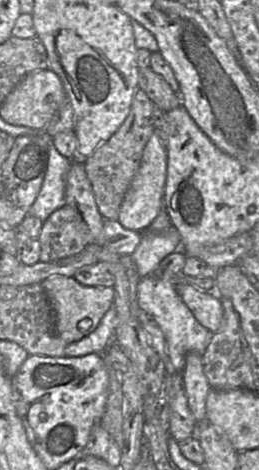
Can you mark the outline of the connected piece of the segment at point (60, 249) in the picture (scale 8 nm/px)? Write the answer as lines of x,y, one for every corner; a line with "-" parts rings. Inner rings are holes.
65,204
43,222
38,241
39,261
52,262
79,253
90,243
90,235
80,213

